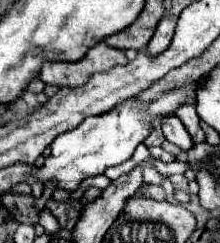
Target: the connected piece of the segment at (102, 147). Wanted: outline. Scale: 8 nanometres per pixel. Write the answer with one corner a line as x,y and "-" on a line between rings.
187,81
179,87
171,87
171,89
163,91
157,99
141,101
137,97
131,97
131,99
121,101
107,113
101,113
97,117
87,117
79,127
55,137
55,141
51,143
51,155
45,159
43,167
35,169
35,175
43,181
43,185
49,179
53,179
53,181
57,181
59,187
75,191
85,177
99,175
107,167
119,165
125,159
129,159
133,155
135,147
139,143
143,143
143,139
151,133
153,123
157,119
175,115
175,111
181,105
187,105
187,103
193,105
195,97
197,97
197,83

